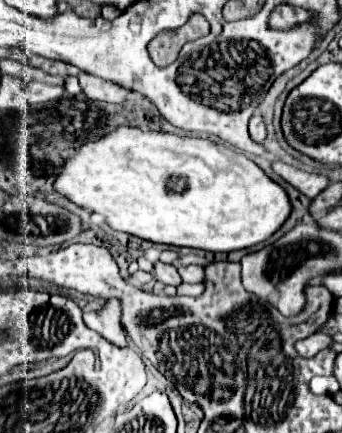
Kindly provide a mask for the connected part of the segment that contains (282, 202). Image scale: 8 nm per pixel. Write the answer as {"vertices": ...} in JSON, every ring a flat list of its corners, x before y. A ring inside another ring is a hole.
{"vertices":[[118,126,114,128,110,134,98,138,98,140,88,140,82,142,72,156,68,156,62,162,62,168,54,180,54,190,68,198,70,202,74,202,76,206,84,208,84,210,92,210,98,212,106,218,106,224,112,230,118,232,126,232,132,236,138,236,142,240,150,240,150,242,160,242,160,244,168,244,168,246,190,246,190,248,202,248,208,252,232,252,232,250,242,250,242,248,250,248,258,242,264,242,266,238,270,238,288,218,290,214,290,202,286,192,272,182,248,156,244,156,242,152,222,144,222,142,212,142,208,138,198,138,198,136,178,136,172,132,162,132,162,130,144,130,138,126]]}

